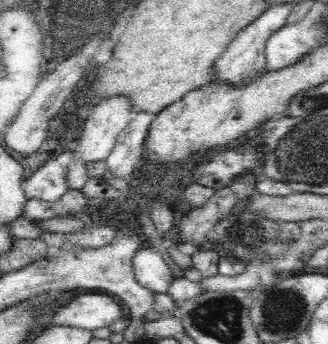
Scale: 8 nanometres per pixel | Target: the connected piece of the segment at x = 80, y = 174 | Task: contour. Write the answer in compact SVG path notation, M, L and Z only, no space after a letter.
M126 95L105 97L105 99L101 99L97 105L89 107L87 111L85 111L85 127L83 127L83 131L81 131L81 137L72 144L70 156L65 159L69 167L69 175L67 175L69 189L81 190L81 187L90 179L86 173L85 163L105 160L109 153L111 153L118 135L127 127L133 115L132 101L130 97Z

